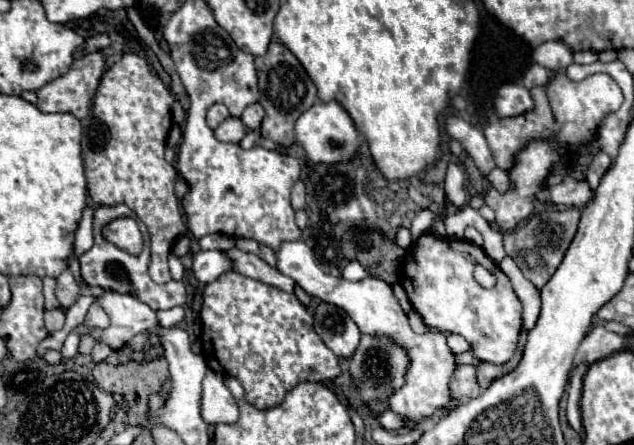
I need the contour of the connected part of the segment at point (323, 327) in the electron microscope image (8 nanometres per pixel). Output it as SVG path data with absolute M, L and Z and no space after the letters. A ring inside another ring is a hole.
M321 301L313 309L313 329L337 357L351 357L359 345L357 325L341 307L331 303Z

